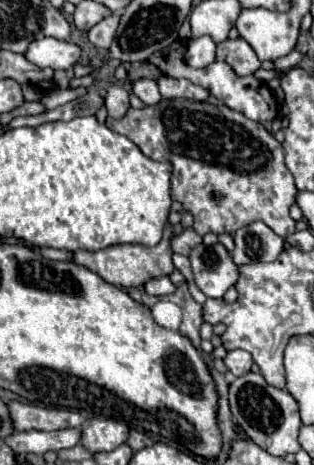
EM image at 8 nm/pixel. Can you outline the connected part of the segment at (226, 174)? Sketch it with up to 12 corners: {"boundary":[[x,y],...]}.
{"boundary":[[194,100],[106,126],[172,164],[200,236],[296,232],[284,150],[260,122]]}

